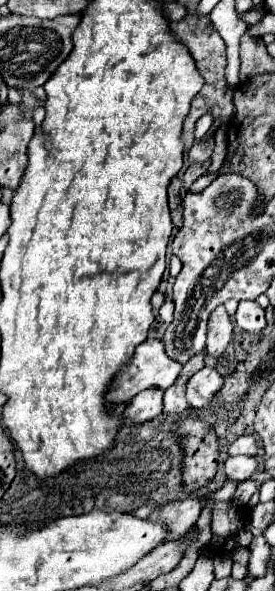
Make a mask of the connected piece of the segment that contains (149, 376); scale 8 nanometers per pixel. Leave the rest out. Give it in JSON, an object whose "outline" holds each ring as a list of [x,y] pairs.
{"outline":[[[145,339],[145,341],[135,349],[135,353],[131,355],[127,367],[121,369],[121,373],[113,379],[111,387],[109,387],[107,393],[105,393],[105,399],[107,399],[107,403],[109,403],[111,407],[117,407],[117,405],[127,405],[127,403],[131,401],[131,397],[135,397],[135,395],[141,393],[143,389],[157,387],[157,389],[161,389],[161,391],[167,391],[167,389],[175,383],[175,379],[177,379],[179,373],[181,373],[181,365],[179,365],[177,361],[173,361],[173,359],[167,357],[163,343],[161,343],[159,339]]]}

